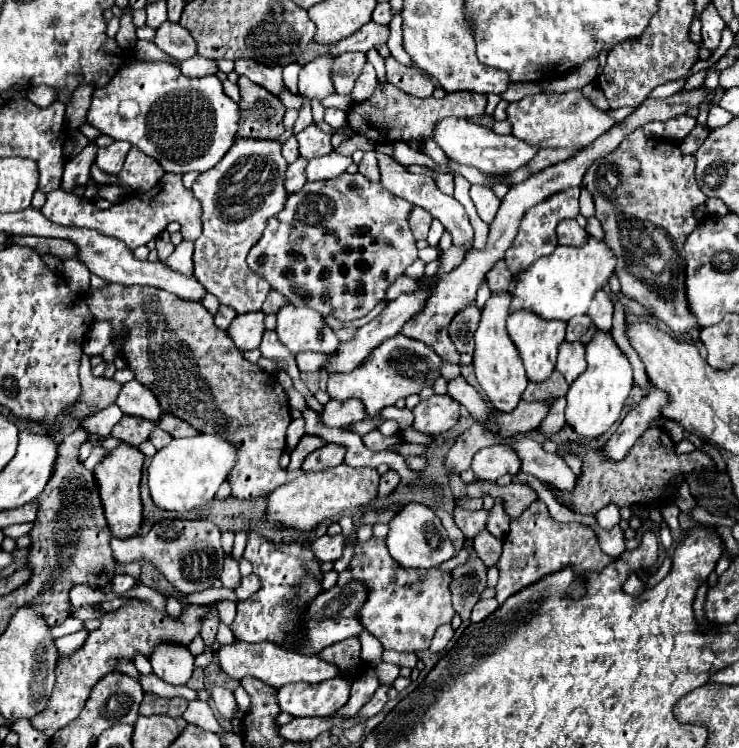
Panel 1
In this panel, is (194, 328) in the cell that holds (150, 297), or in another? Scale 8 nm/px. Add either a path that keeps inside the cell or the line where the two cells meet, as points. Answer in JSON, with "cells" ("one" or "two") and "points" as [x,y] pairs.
{"cells":"one","points":[[171,314]]}

